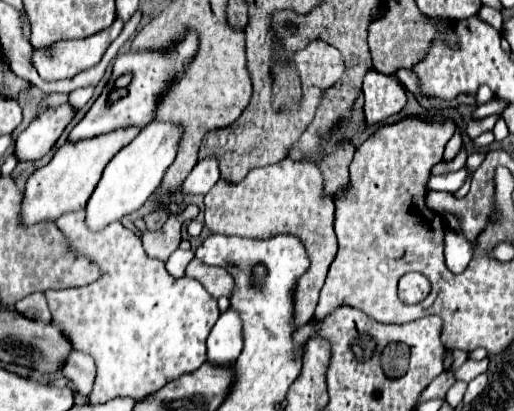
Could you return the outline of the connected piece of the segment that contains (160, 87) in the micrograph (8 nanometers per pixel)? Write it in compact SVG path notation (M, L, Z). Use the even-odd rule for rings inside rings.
M189 31L169 49L165 51L153 51L153 49L145 49L145 51L129 51L125 55L119 55L115 59L113 65L113 73L103 89L103 93L97 97L97 101L93 103L93 107L87 111L87 115L71 129L69 139L71 141L81 141L81 139L89 139L89 137L97 137L103 135L107 131L115 131L115 129L123 129L123 127L139 127L143 129L149 121L155 119L157 115L157 101L161 99L161 95L165 95L165 91L171 89L171 85L175 81L179 81L187 69L187 65L193 61L195 53L199 49L199 37L195 31ZM131 73L133 81L129 87L125 89L117 89L115 87L115 79Z

